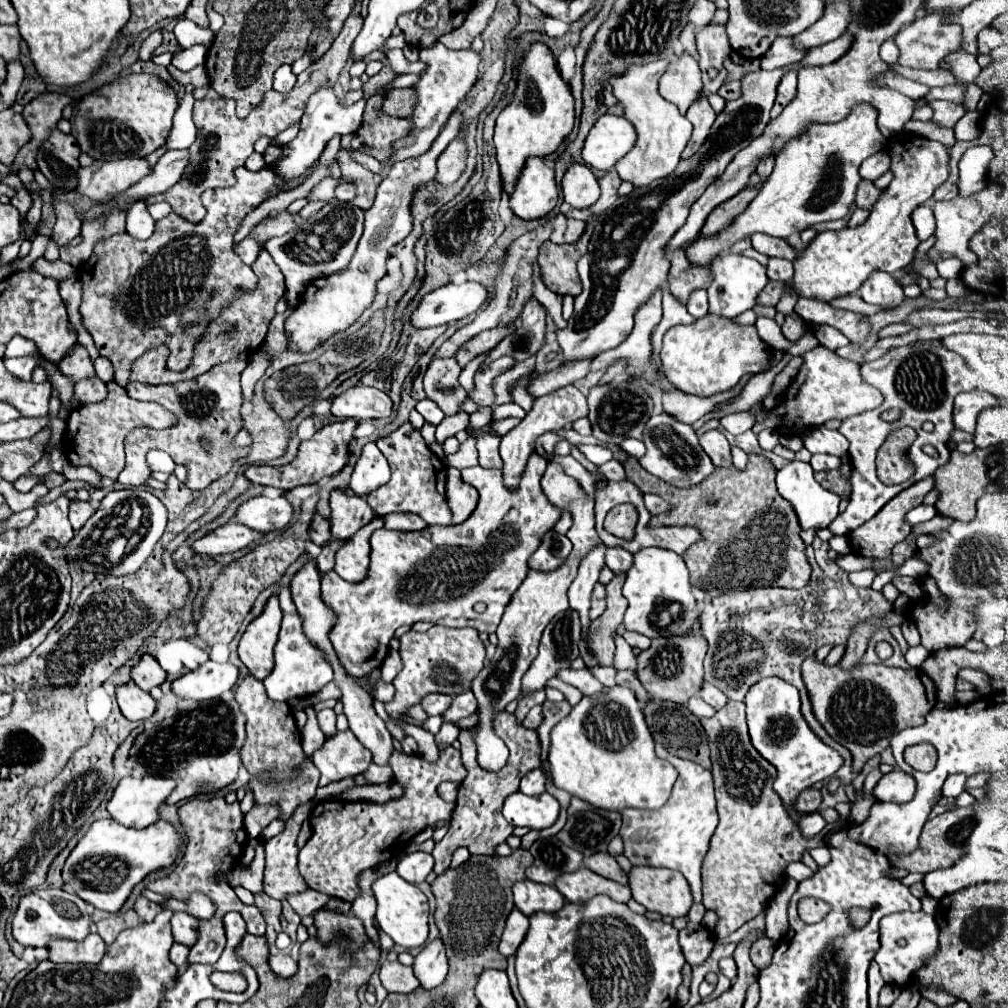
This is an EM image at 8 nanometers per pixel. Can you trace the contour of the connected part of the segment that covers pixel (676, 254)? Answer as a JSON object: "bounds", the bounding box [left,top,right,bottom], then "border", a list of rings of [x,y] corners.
{"bounds":[669,243,711,303],"border":[[[683,243],[679,249],[669,253],[671,269],[669,269],[669,291],[685,303],[695,289],[707,289],[711,285],[711,271],[709,265],[693,265],[689,259],[685,259],[685,249],[689,243]]]}

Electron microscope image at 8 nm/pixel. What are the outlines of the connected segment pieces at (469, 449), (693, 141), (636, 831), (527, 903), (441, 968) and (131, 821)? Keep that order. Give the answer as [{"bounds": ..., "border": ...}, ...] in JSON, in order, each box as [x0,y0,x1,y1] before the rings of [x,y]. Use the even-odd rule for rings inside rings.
[{"bounds":[447,427,487,469],"border":[[[487,427],[479,429],[479,431],[469,431],[469,439],[465,443],[461,443],[459,451],[455,455],[449,455],[447,461],[451,467],[455,469],[465,469],[465,467],[471,467],[471,465],[477,465],[477,449],[475,449],[475,439],[477,435],[485,435],[487,433]]]},{"bounds":[681,97,715,159],"border":[[[703,97],[703,99],[699,99],[699,103],[693,103],[691,107],[689,107],[689,111],[685,113],[685,117],[691,121],[691,125],[693,125],[693,135],[691,135],[691,139],[689,139],[689,143],[687,143],[687,147],[683,149],[683,153],[681,153],[681,159],[689,159],[691,155],[695,155],[695,151],[703,145],[703,141],[707,139],[707,135],[709,135],[709,129],[711,129],[711,125],[713,125],[713,121],[715,121],[715,111],[713,111],[713,107],[709,105],[709,101],[707,101],[707,97]]]},{"bounds":[621,747,719,903],"border":[[[659,747],[659,751],[663,759],[671,761],[677,767],[679,777],[669,801],[661,809],[625,809],[621,813],[621,839],[625,843],[625,857],[631,861],[631,865],[651,865],[681,871],[693,887],[695,903],[701,903],[701,863],[707,855],[709,839],[715,833],[719,821],[713,795],[713,777],[711,771],[667,753],[665,747]]]},{"bounds":[513,879,565,917],"border":[[[529,879],[515,883],[513,895],[515,895],[515,907],[527,917],[537,911],[555,913],[565,905],[563,895],[555,887],[539,885]]]},{"bounds":[413,939,447,989],"border":[[[435,939],[423,947],[423,951],[415,957],[413,971],[423,989],[433,989],[445,981],[447,957],[441,939]]]},{"bounds":[107,777,175,829],"border":[[[125,777],[119,781],[107,811],[119,823],[145,829],[159,821],[159,807],[175,789],[175,781],[167,777]]]}]

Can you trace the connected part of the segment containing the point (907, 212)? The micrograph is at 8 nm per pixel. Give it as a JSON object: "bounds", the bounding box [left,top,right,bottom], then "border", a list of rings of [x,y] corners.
{"bounds":[789,133,949,301],"border":[[[911,133],[895,135],[889,145],[891,171],[895,173],[895,179],[885,189],[885,195],[879,199],[879,203],[875,203],[869,219],[855,229],[845,227],[841,231],[819,233],[793,261],[795,277],[789,287],[793,287],[801,297],[831,301],[835,297],[859,291],[863,281],[875,271],[895,273],[915,259],[919,239],[911,223],[911,213],[931,199],[935,189],[947,179],[949,149],[939,141],[929,141]]]}

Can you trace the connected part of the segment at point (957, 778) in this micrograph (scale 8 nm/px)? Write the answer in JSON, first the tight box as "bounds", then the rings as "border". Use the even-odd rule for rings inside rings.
{"bounds":[943,773,967,799],"border":[[[963,773],[961,775],[951,775],[943,785],[943,795],[955,799],[961,791],[965,791],[965,781],[967,781],[967,775],[963,775]]]}

